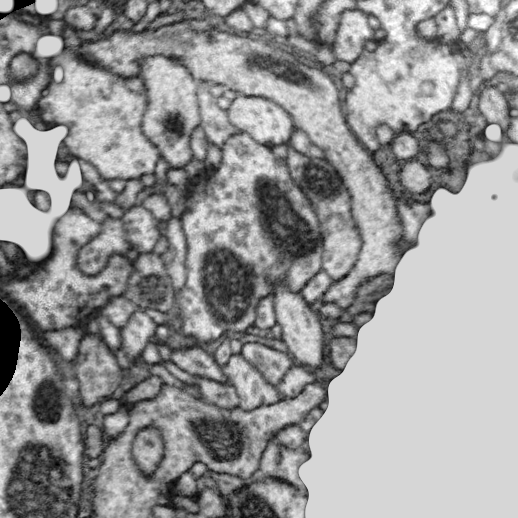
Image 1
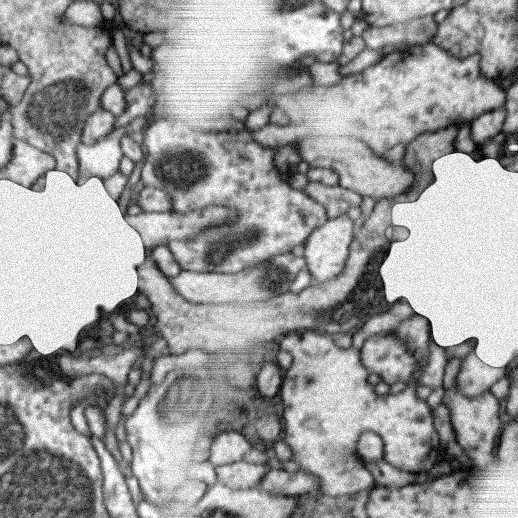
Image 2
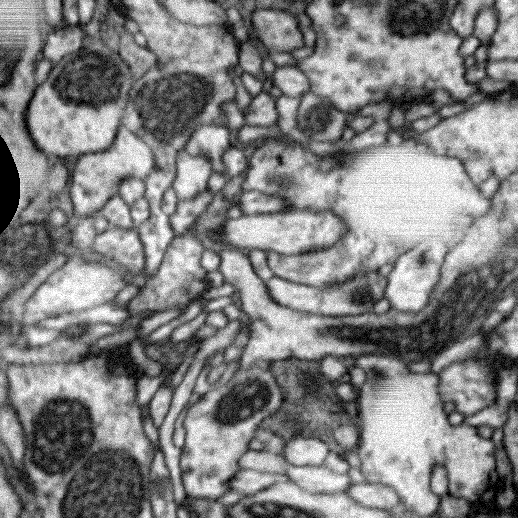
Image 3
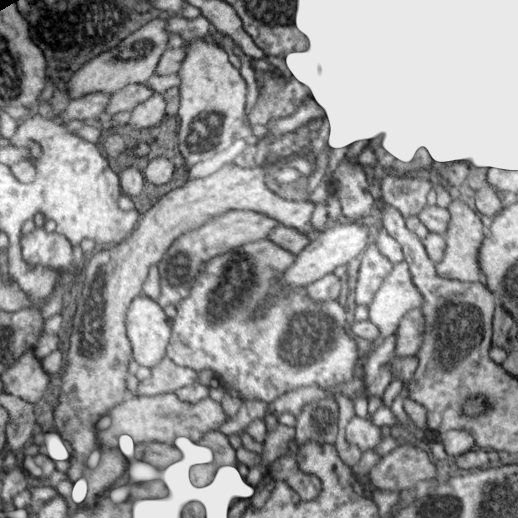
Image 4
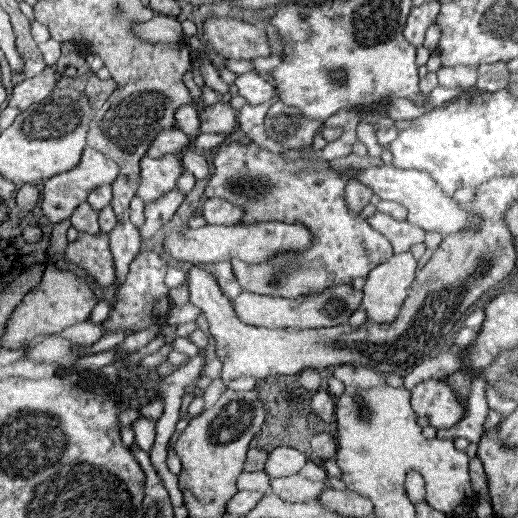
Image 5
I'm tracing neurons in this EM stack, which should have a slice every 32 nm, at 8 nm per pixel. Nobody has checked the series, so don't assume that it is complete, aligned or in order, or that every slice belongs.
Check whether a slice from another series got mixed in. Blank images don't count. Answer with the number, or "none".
none

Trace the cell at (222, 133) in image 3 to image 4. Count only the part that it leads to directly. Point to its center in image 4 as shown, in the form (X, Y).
(409, 334)

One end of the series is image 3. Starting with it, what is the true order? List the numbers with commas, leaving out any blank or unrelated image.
3, 5, 2, 4, 1

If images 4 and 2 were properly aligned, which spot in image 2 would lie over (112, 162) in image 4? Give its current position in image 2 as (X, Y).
(278, 409)

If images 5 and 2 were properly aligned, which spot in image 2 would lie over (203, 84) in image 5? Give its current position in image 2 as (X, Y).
(127, 64)

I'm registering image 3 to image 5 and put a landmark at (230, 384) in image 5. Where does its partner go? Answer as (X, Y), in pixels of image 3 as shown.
(252, 360)

